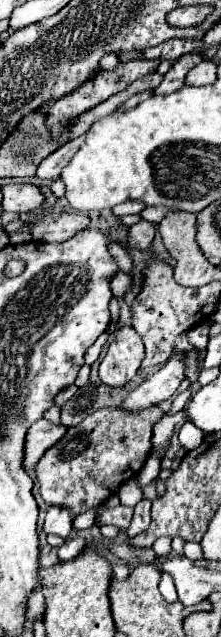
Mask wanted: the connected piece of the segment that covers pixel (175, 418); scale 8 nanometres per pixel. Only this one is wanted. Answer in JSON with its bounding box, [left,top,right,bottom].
[152,410,189,454]

